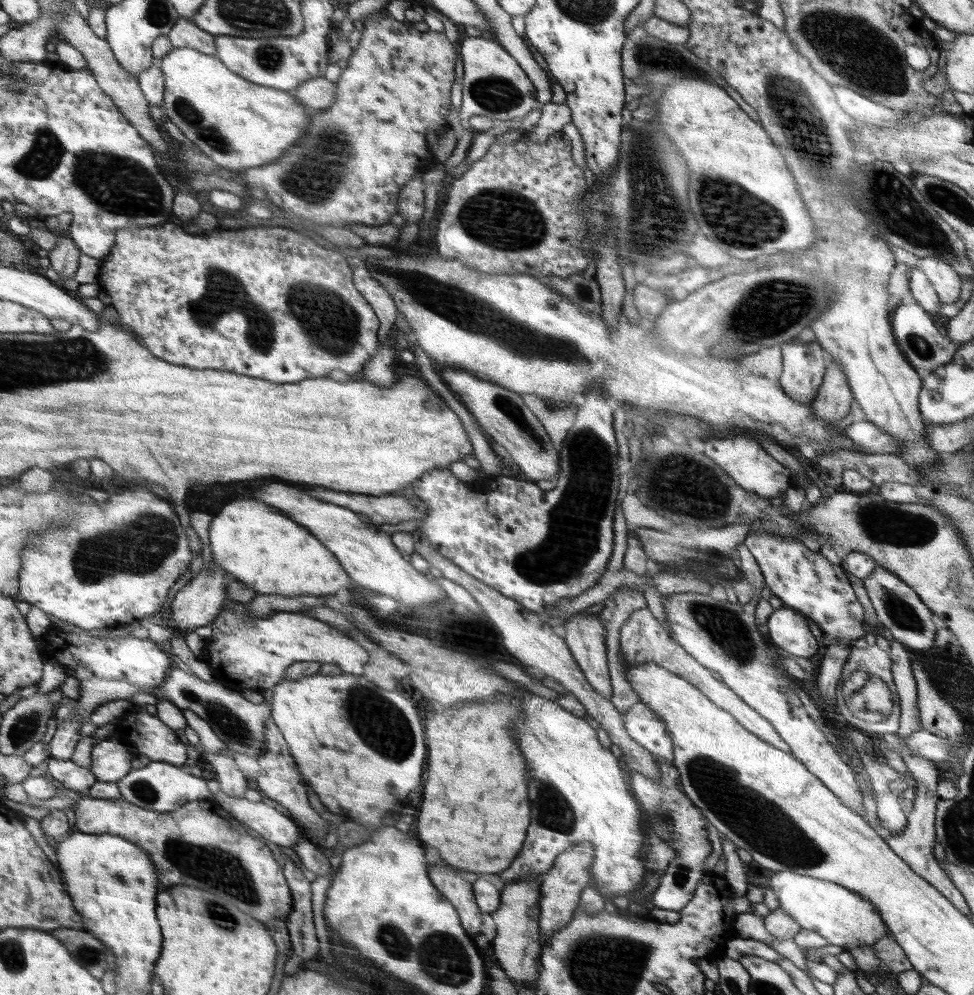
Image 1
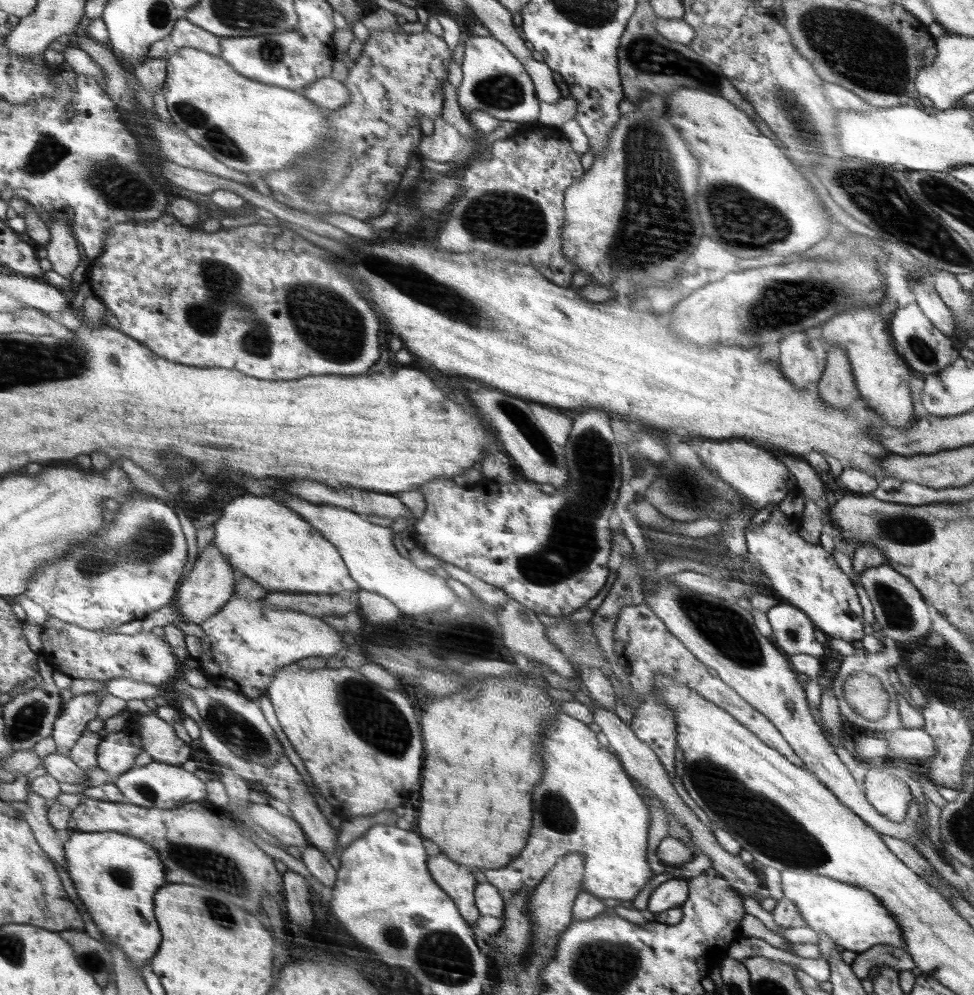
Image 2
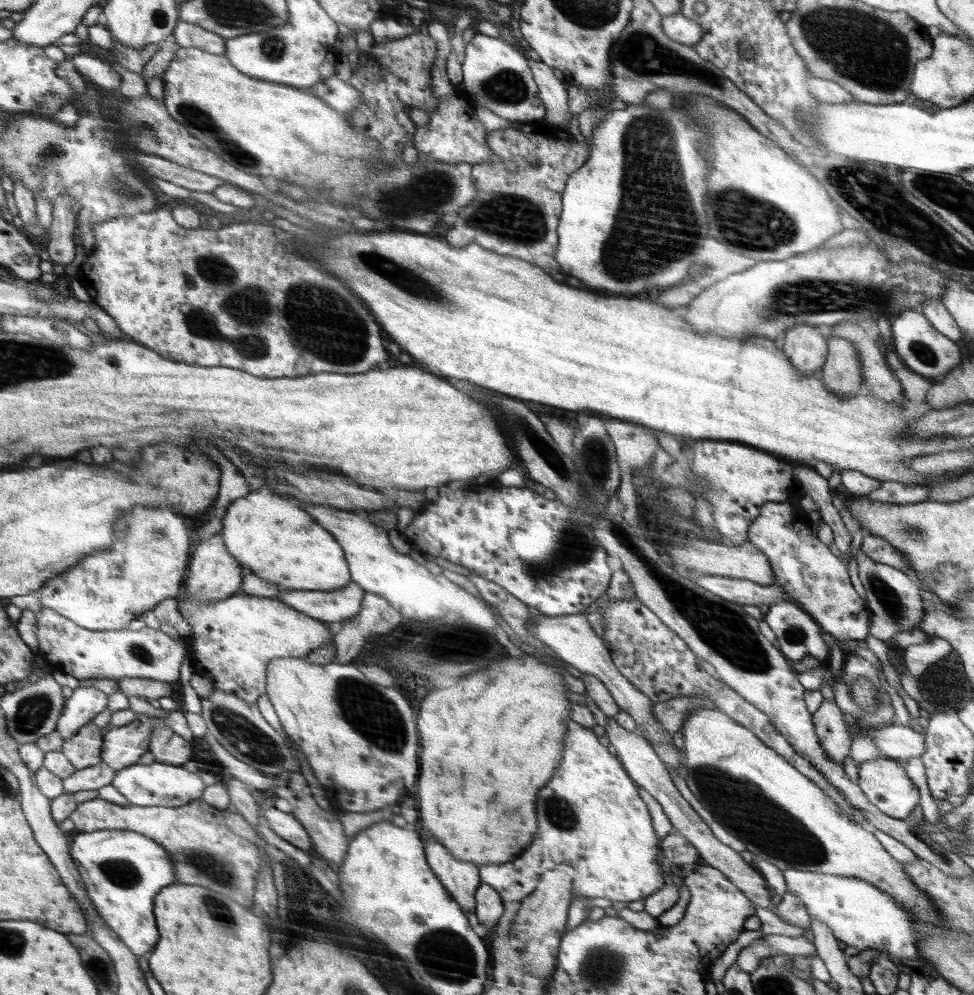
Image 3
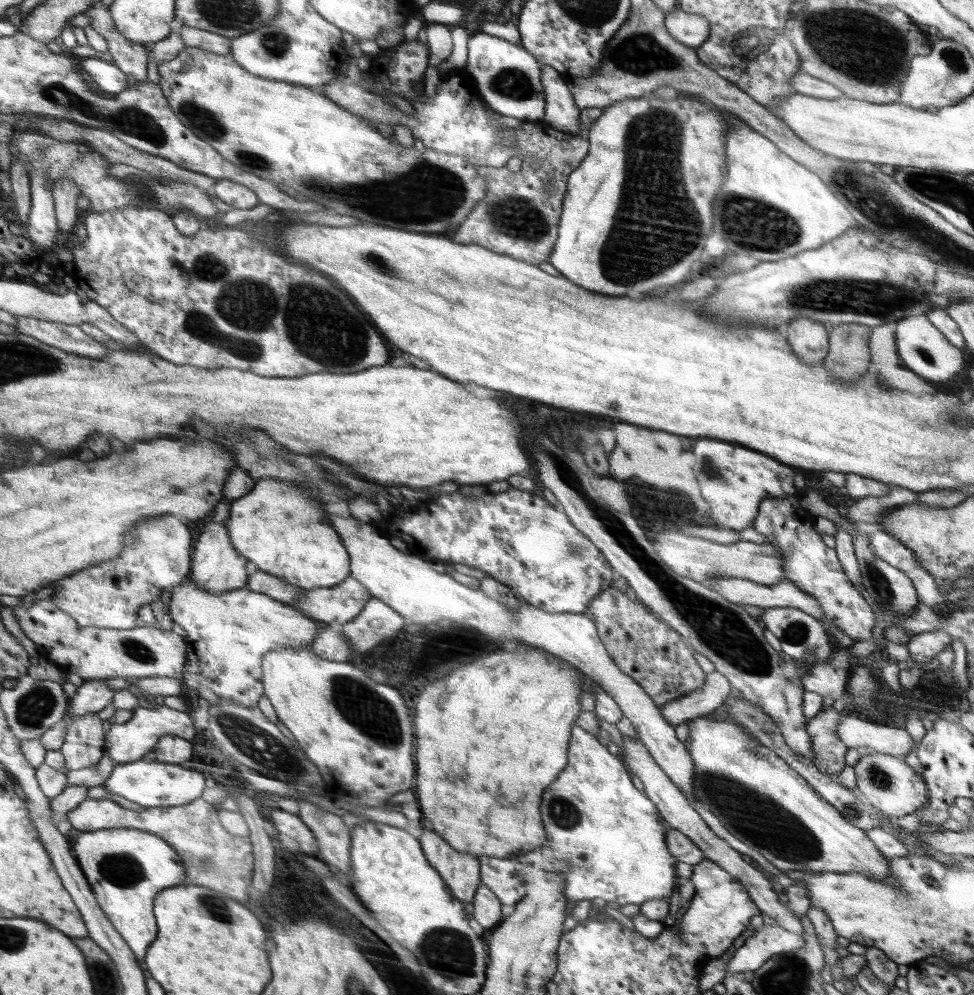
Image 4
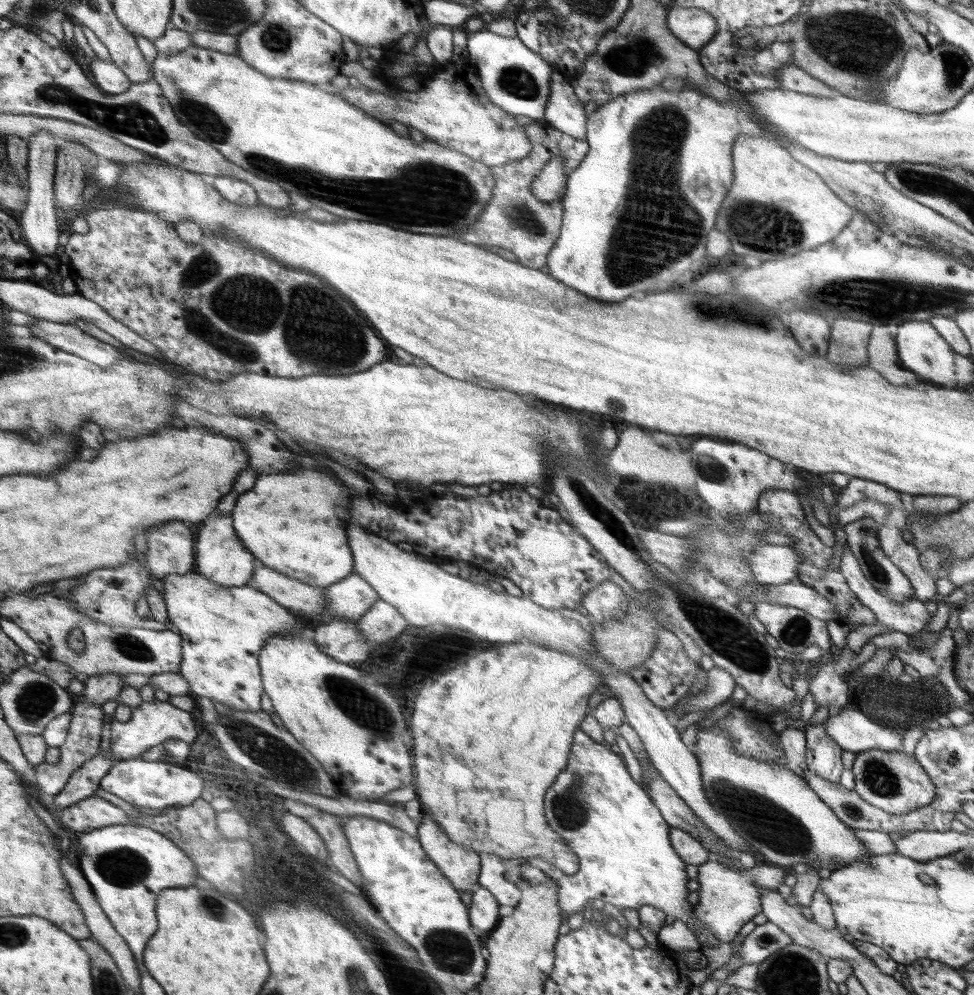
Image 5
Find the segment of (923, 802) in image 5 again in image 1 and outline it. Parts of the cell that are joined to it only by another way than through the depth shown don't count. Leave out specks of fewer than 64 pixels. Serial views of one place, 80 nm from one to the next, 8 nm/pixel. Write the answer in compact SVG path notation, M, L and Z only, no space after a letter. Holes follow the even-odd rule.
M873 789L872 793L876 801L878 819L880 824L889 830L888 835L896 836L902 833L903 828L908 826L908 816L902 811L898 802L903 797L902 793L901 796L892 791L878 794Z

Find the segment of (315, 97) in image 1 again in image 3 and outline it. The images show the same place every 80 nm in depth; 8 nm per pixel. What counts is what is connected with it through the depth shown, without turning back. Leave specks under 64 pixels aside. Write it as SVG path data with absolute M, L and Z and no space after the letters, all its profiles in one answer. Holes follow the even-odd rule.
M336 76L314 87L308 88L314 96L321 97L334 110L342 113L348 113L363 103L361 94L349 82L339 80Z

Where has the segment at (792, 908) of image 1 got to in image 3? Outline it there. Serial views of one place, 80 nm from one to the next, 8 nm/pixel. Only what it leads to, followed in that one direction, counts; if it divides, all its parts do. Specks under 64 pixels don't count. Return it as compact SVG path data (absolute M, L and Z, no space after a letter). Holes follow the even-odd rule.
M788 869L783 871L786 888L806 907L811 918L817 918L826 924L839 941L848 947L853 946L860 951L866 949L884 949L890 957L900 960L914 960L919 958L917 942L919 932L915 926L913 916L909 915L904 908L900 908L893 896L876 888L873 884L860 880L856 876L834 876L832 874L820 874L810 870Z

